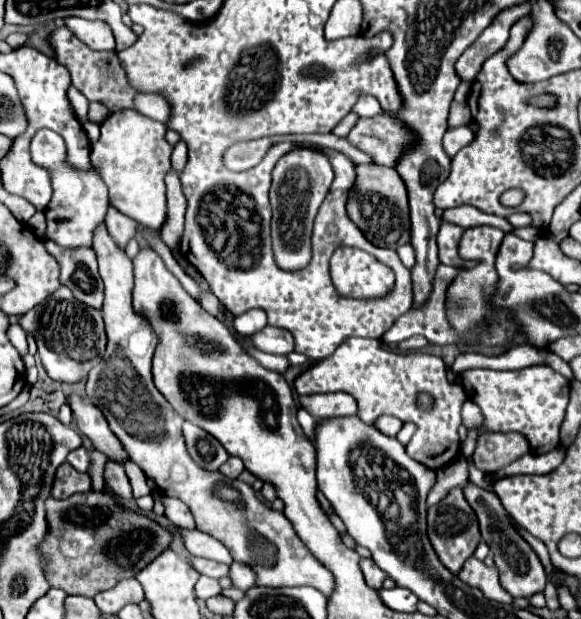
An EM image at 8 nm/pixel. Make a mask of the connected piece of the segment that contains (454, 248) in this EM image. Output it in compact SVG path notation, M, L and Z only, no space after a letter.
M442 222L440 232L438 232L438 258L442 264L448 266L456 266L462 260L458 260L458 240L462 236L464 228L450 224L450 222Z

